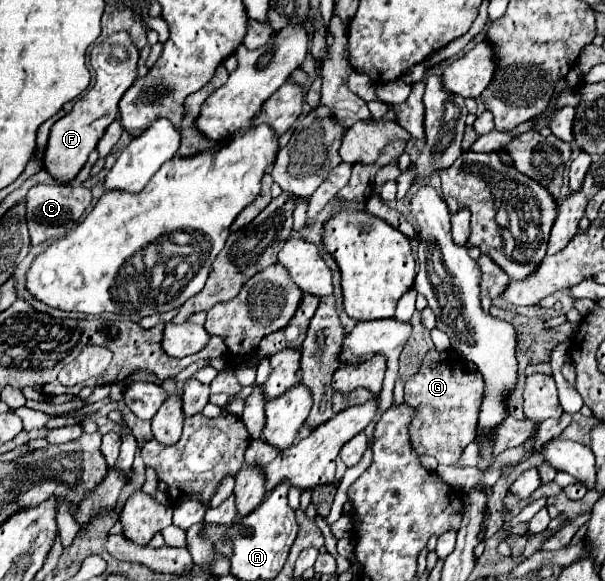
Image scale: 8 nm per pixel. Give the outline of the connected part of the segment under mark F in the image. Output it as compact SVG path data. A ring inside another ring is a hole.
M126 31L114 33L102 43L94 45L90 53L90 65L96 71L96 85L74 103L72 111L58 119L50 129L48 147L44 153L44 167L48 173L52 173L60 183L66 183L78 175L78 171L84 167L90 151L96 147L100 137L104 135L106 127L118 117L118 103L126 89L136 81L138 77L138 57L140 51L132 43L130 35Z

